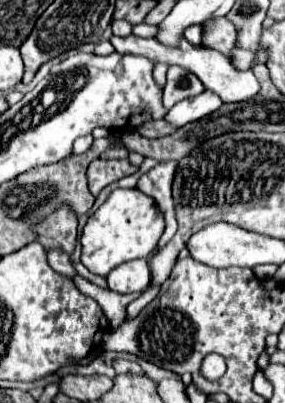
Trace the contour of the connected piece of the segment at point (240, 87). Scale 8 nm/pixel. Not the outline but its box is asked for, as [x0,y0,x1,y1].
[110,34,260,102]

